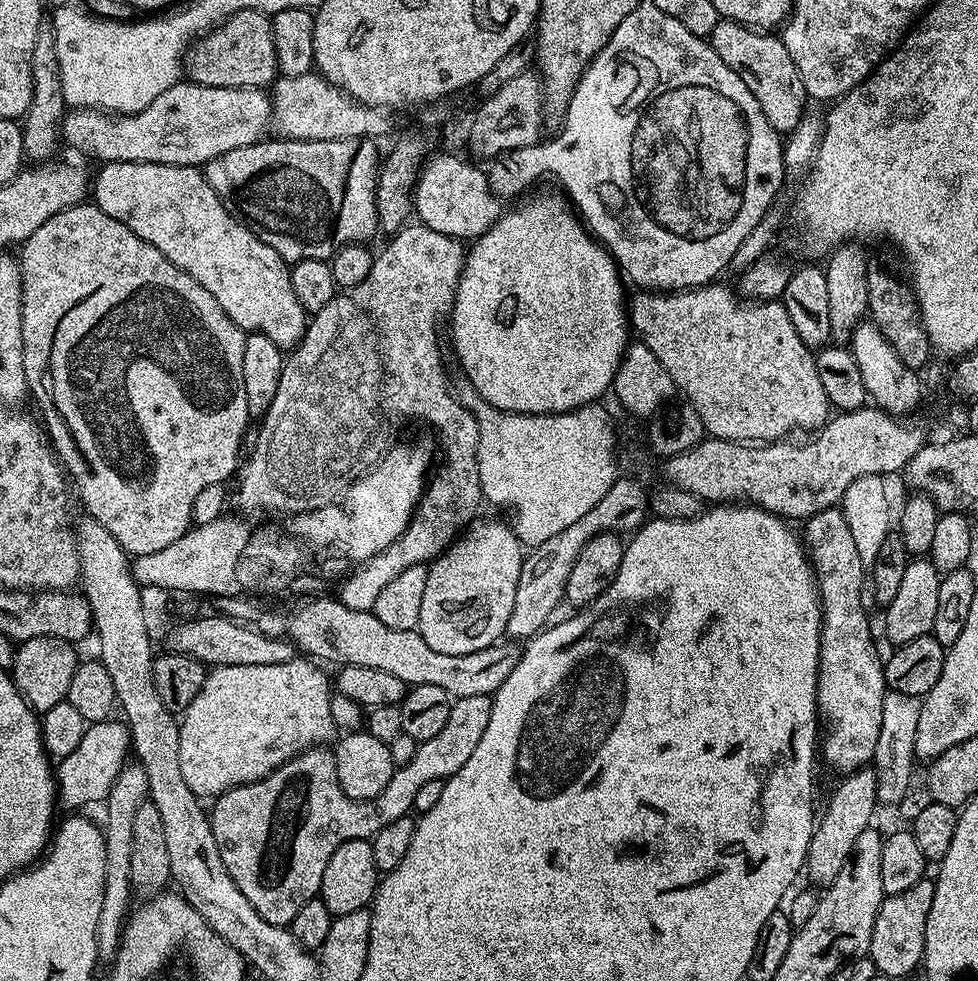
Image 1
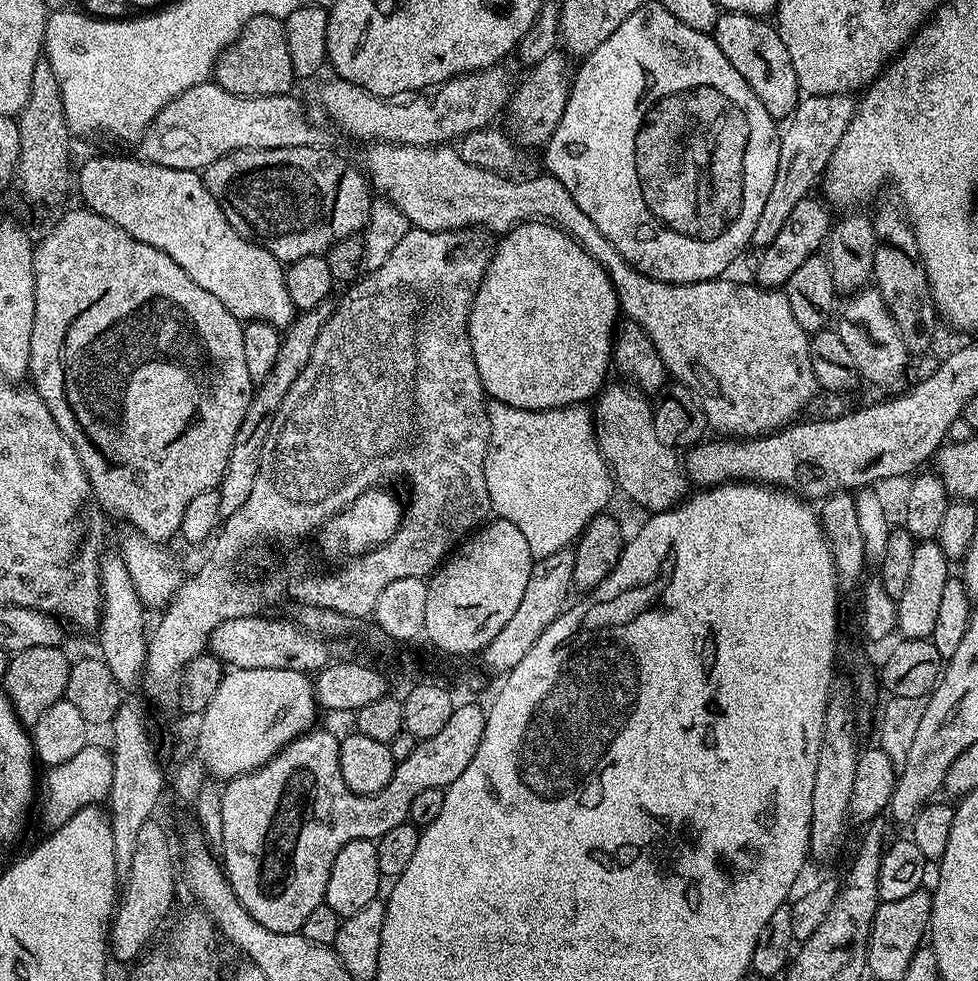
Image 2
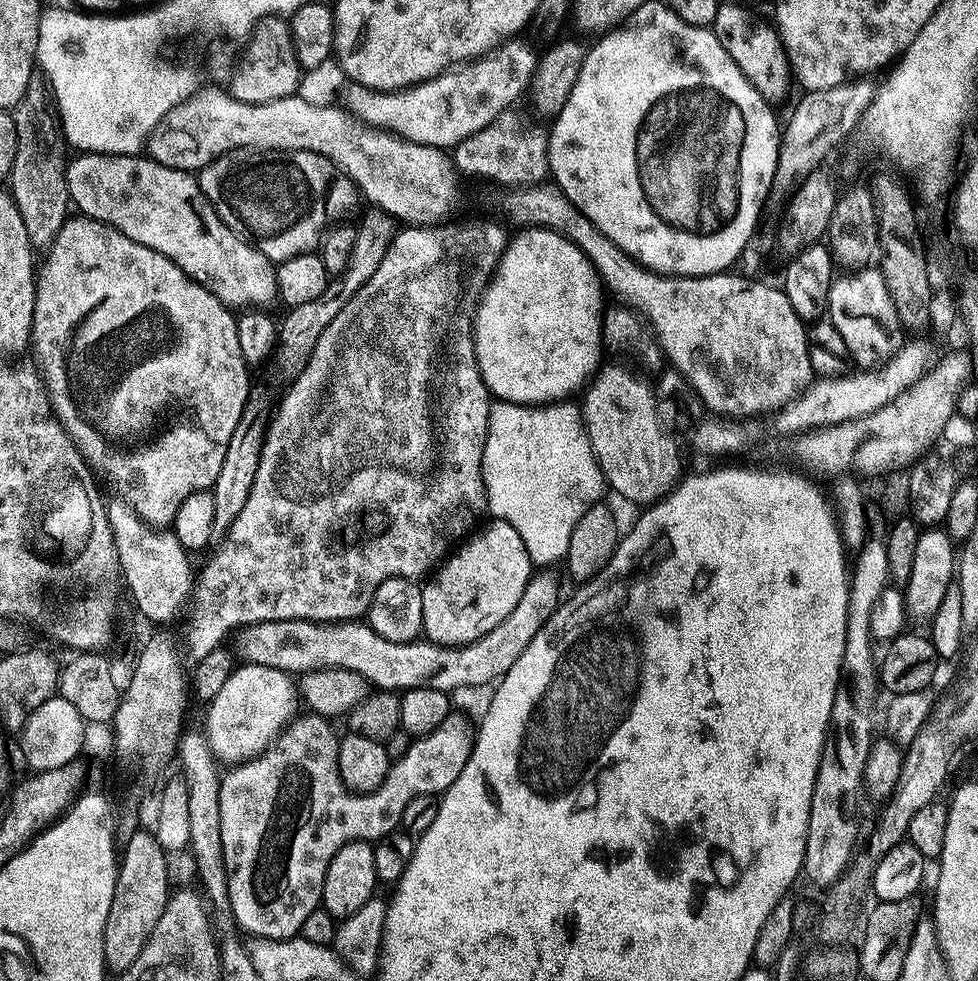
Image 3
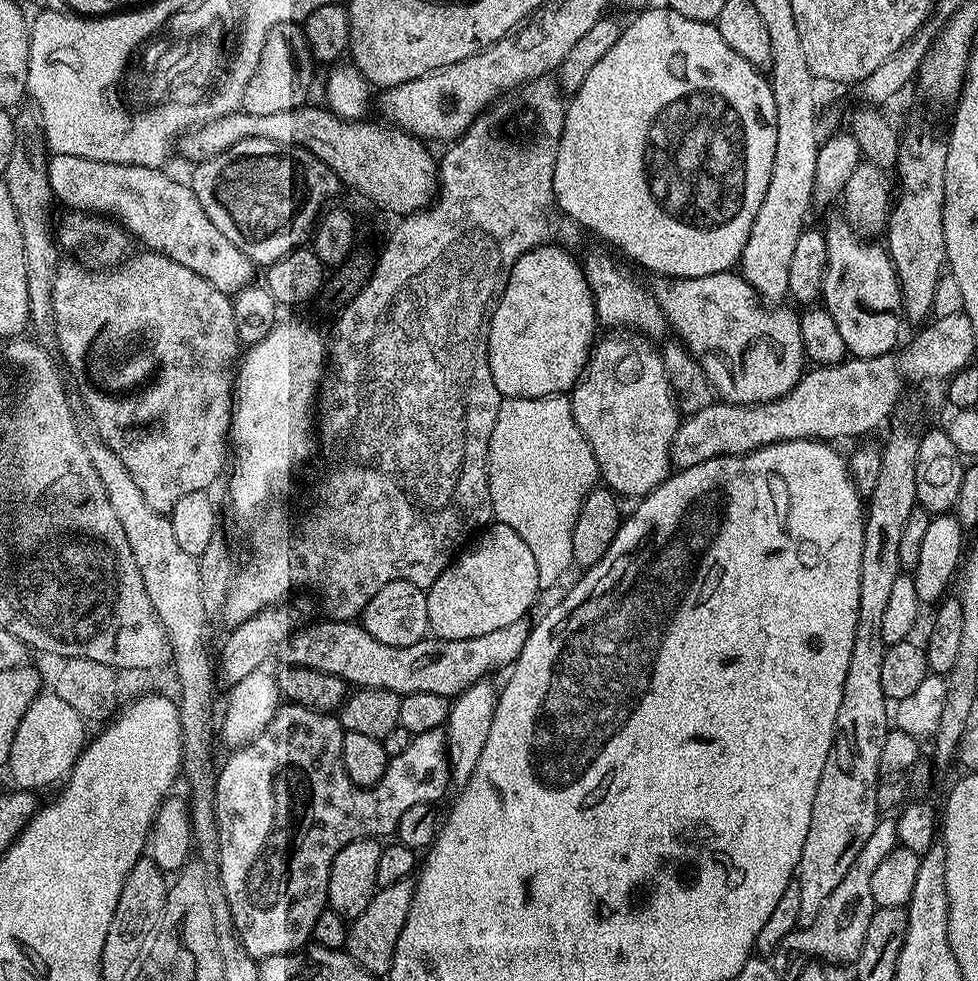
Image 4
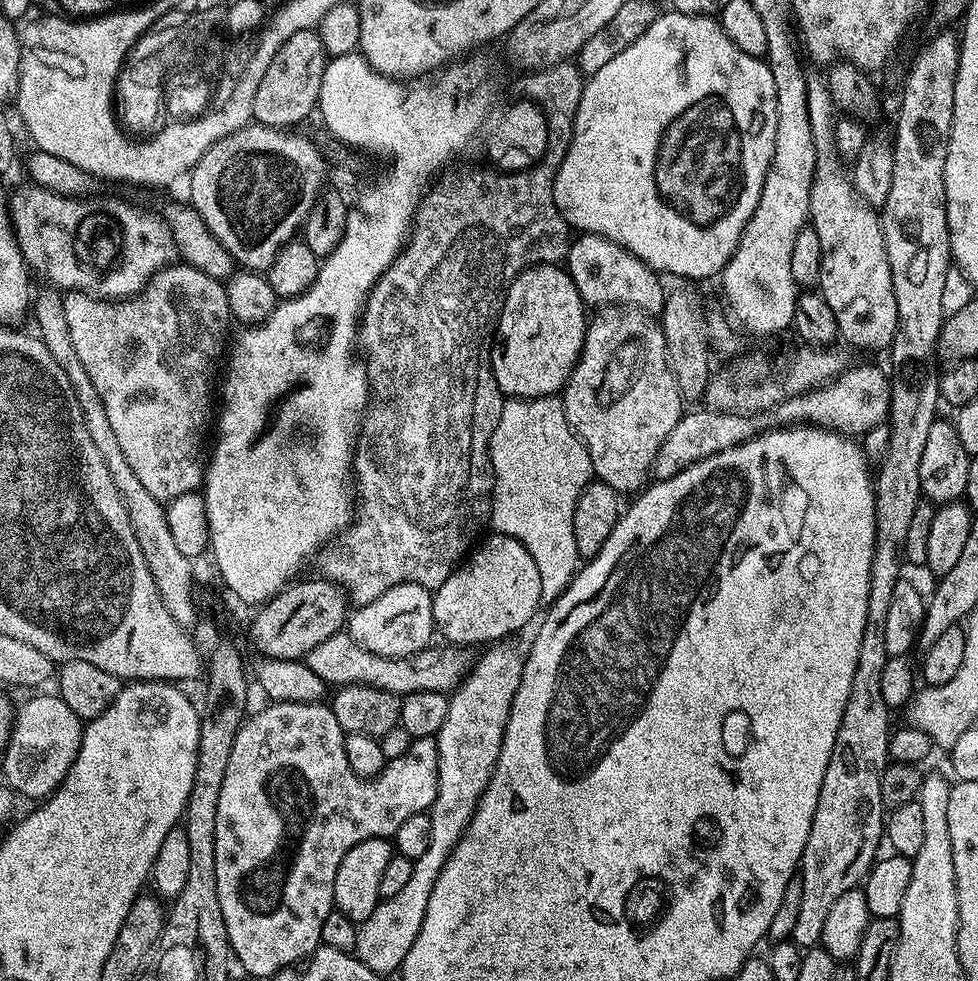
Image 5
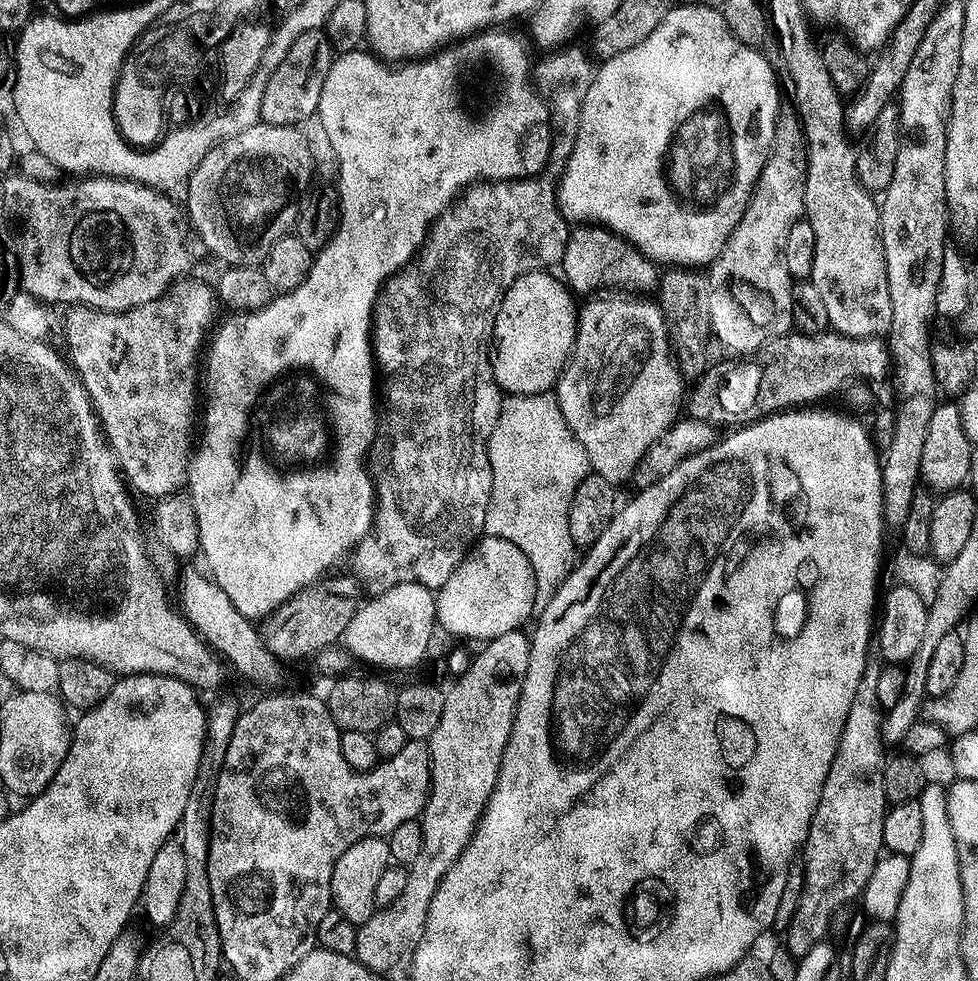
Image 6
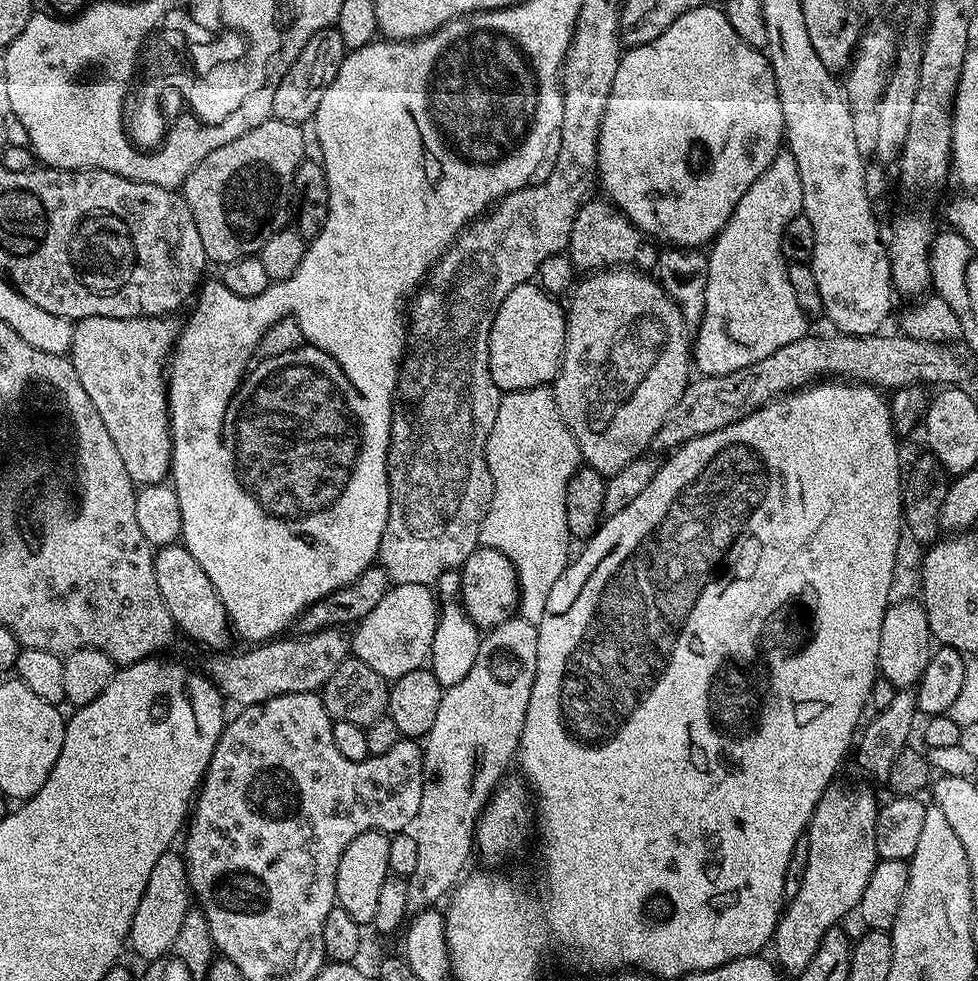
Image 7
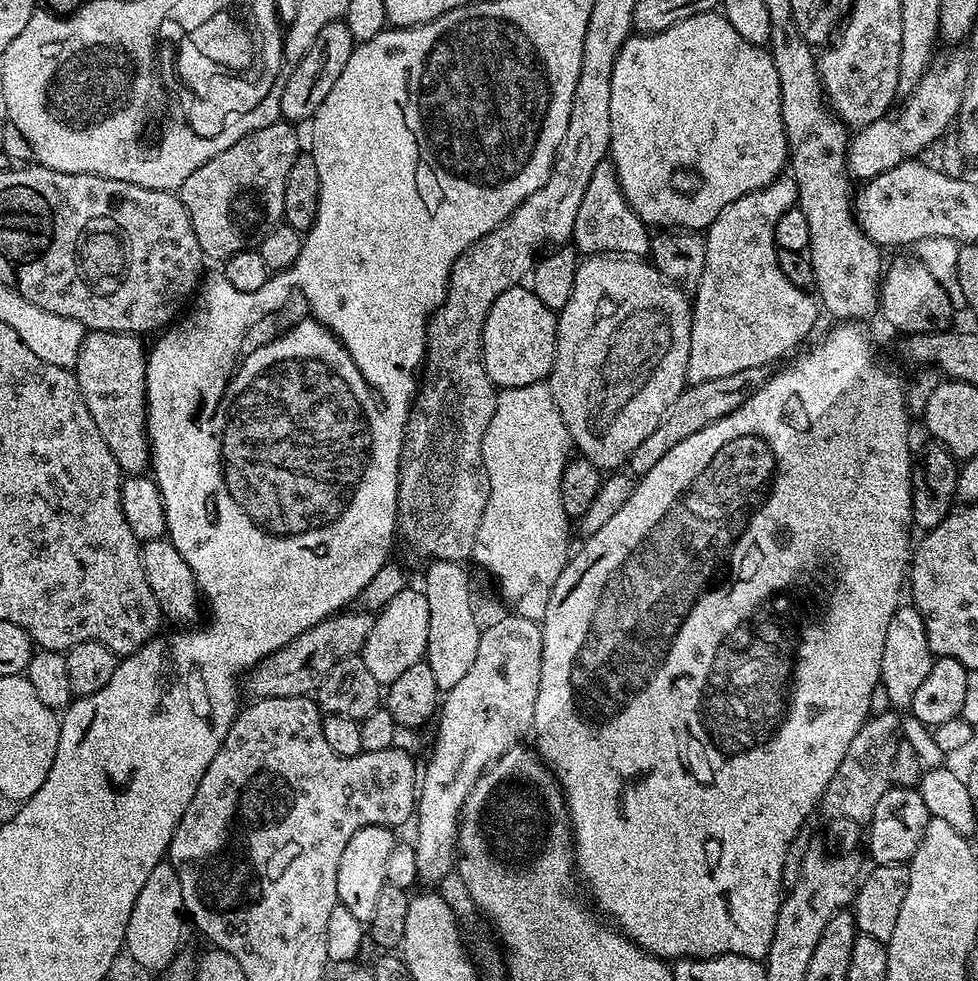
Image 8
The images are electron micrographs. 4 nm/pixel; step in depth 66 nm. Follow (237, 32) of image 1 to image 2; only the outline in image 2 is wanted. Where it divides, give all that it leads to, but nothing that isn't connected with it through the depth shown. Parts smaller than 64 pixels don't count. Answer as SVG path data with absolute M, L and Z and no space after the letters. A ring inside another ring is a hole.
M250 17L235 43L225 47L224 51L215 57L215 68L215 83L236 96L279 96L287 93L291 89L288 87L291 86L292 80L294 81L294 73L281 17Z

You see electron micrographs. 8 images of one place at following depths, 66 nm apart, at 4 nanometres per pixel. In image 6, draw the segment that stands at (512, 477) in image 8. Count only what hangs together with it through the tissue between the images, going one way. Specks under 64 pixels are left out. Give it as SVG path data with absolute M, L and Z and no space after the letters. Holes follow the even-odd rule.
M549 390L525 396L508 394L501 399L498 422L488 439L488 457L492 493L490 506L486 510L484 532L514 543L529 560L535 584L533 613L539 614L546 610L558 586L562 586L578 563L578 549L570 538L570 502L574 498L574 490L578 490L580 483L590 474L586 450L582 450L582 442L574 438L566 418L562 418L562 406L558 406L555 391Z

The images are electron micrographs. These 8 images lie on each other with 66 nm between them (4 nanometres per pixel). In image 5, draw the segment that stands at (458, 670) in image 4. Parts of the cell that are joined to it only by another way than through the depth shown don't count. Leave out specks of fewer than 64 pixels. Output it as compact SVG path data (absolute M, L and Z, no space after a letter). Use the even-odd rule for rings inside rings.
M344 630L338 631L325 641L318 642L318 646L308 652L306 662L310 670L314 670L314 674L318 674L318 678L322 678L325 685L369 684L403 698L416 692L451 693L466 675L466 663L464 664L464 656L460 653L463 651L459 647L429 646L415 652L410 658L399 660L370 651L357 637L355 640L346 633Z

